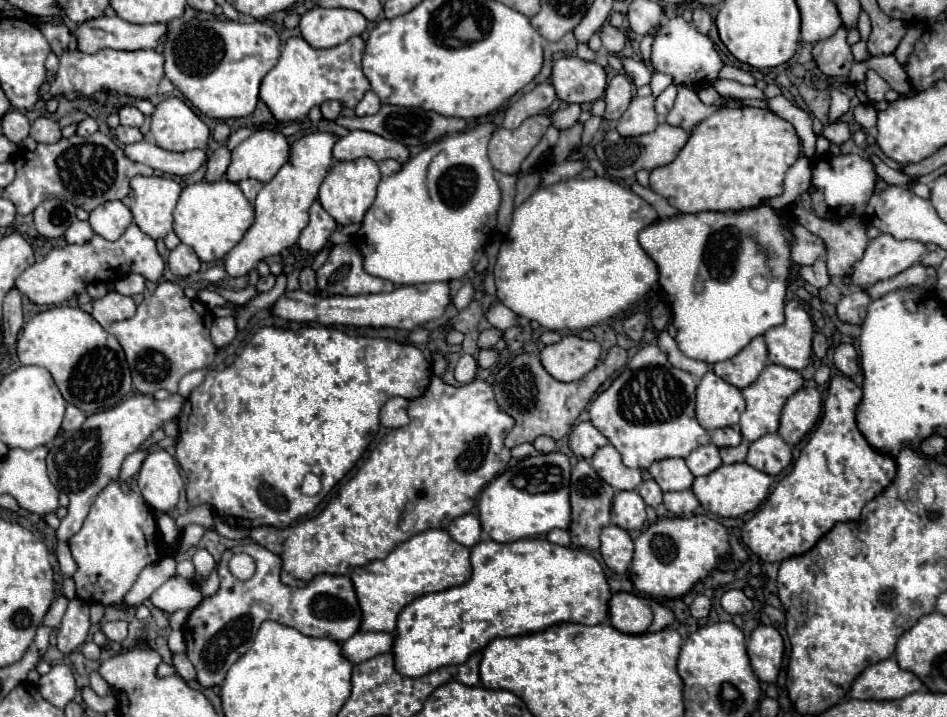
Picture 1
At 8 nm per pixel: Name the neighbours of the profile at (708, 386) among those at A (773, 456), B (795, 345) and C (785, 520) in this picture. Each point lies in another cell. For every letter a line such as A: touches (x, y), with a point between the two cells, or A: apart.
A: apart
B: apart
C: apart

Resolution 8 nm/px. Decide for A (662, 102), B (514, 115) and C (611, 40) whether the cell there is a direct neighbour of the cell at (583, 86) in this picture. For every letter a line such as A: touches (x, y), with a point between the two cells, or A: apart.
A: apart
B: touches (553, 88)
C: apart

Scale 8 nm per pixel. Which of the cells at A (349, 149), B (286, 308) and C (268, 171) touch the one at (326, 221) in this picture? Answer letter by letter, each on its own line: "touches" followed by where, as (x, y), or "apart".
A: apart
B: apart
C: apart

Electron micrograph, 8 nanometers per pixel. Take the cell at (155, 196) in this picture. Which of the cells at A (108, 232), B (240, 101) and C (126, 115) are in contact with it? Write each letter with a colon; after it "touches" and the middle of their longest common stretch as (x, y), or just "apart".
A: touches (130, 211)
B: apart
C: apart

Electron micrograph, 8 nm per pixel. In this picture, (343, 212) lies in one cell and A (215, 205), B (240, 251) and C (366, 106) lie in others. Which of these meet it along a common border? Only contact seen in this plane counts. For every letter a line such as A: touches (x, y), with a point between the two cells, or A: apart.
A: apart
B: touches (323, 179)
C: apart

